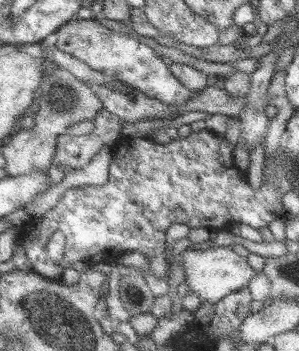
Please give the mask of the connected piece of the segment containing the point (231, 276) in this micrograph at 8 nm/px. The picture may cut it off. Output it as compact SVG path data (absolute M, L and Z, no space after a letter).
M191 246L183 250L178 258L185 274L187 289L198 295L202 303L217 304L222 301L222 297L247 286L249 280L258 273L249 266L247 257L239 256L230 246L206 247L204 250L200 250L199 246Z

